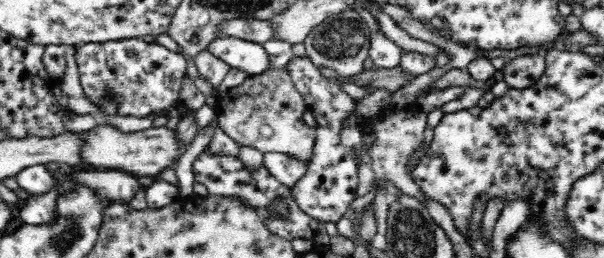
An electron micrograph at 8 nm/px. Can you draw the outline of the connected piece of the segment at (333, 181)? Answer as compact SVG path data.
M292 57L285 64L296 90L301 94L308 106L308 110L315 116L315 153L308 170L294 186L290 187L292 201L296 203L300 210L307 216L318 220L335 223L348 210L348 204L357 198L356 190L359 184L358 170L348 150L338 138L340 130L340 120L347 114L354 114L355 106L353 100L337 84L325 79L319 68L316 68L310 59L304 57Z

